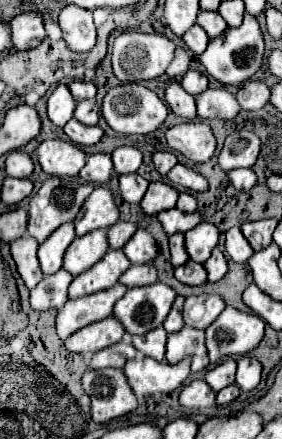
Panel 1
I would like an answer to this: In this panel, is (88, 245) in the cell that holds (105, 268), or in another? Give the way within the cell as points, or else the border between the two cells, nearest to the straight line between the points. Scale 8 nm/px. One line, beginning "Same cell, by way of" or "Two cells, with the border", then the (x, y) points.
Two cells, with the border (74, 277), (79, 276), (79, 274), (91, 268), (95, 262), (101, 260), (110, 247)

